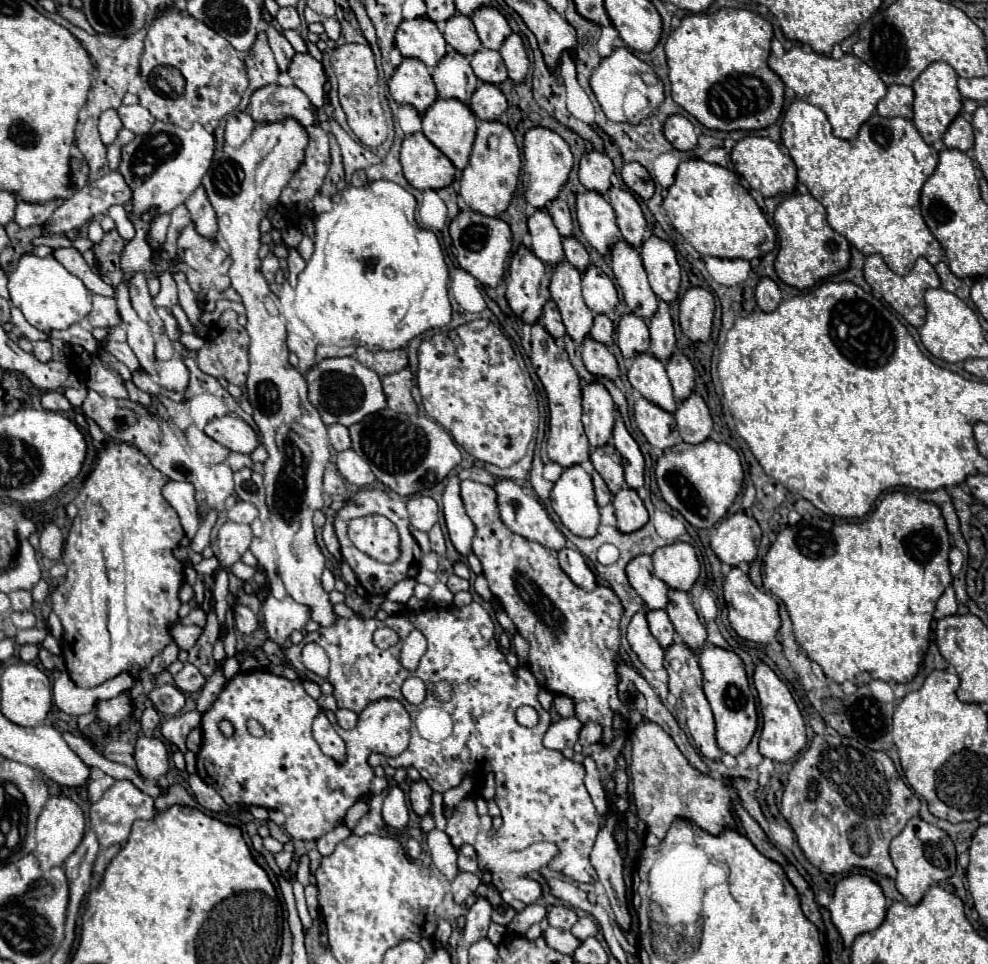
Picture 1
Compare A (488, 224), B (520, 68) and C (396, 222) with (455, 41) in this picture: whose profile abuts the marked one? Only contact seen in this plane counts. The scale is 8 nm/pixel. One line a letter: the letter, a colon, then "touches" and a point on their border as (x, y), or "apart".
A: apart
B: apart
C: apart

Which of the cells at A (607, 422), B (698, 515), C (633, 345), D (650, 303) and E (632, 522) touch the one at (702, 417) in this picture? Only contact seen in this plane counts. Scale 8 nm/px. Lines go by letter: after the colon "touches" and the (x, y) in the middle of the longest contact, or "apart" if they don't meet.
A: apart
B: touches (694, 443)
C: apart
D: apart
E: apart

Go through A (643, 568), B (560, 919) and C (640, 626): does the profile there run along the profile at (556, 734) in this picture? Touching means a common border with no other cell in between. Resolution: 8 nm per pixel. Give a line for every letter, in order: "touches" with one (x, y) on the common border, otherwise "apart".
A: apart
B: apart
C: apart

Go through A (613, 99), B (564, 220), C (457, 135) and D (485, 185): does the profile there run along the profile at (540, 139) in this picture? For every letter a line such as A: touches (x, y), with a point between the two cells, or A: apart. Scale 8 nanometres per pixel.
A: apart
B: touches (550, 201)
C: apart
D: touches (520, 167)

